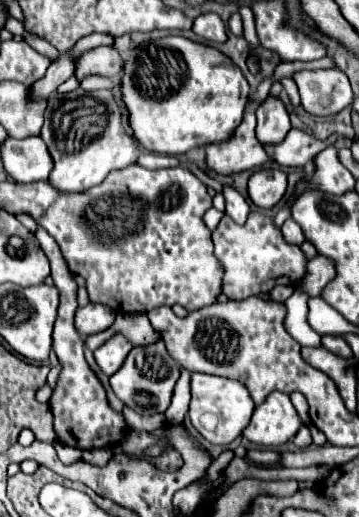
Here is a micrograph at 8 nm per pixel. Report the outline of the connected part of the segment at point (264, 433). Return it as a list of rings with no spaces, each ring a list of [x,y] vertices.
[[[272,392],[260,406],[254,408],[252,420],[242,436],[248,438],[252,444],[272,448],[288,442],[300,426],[302,422],[290,402],[290,396]]]

